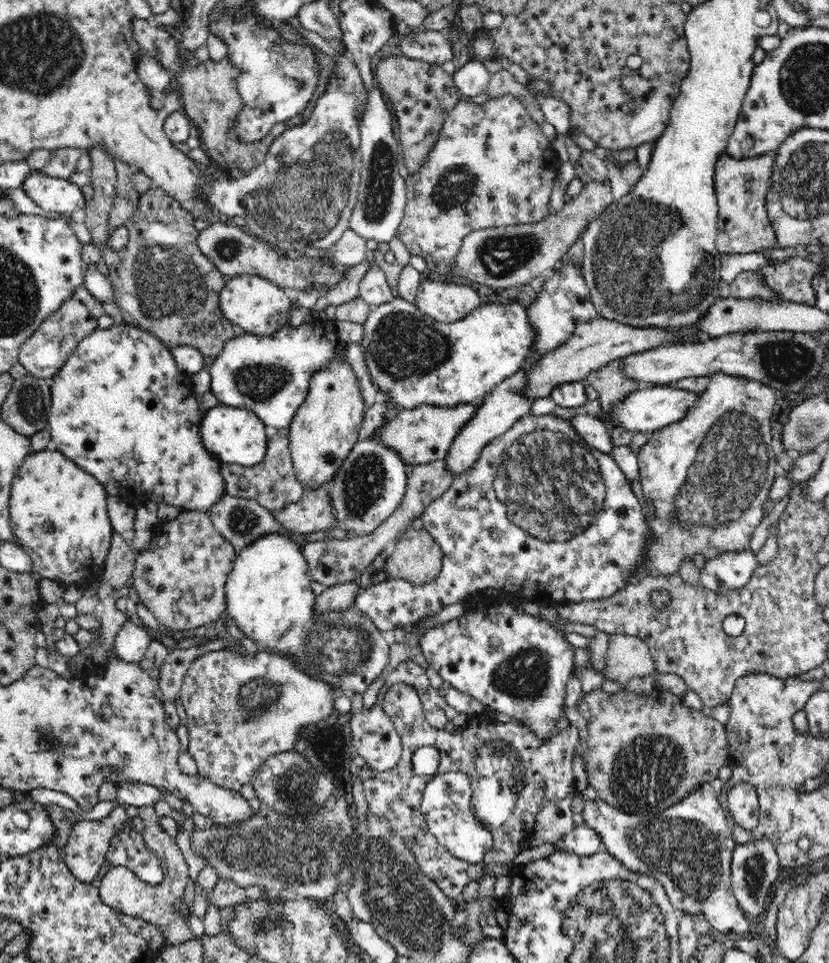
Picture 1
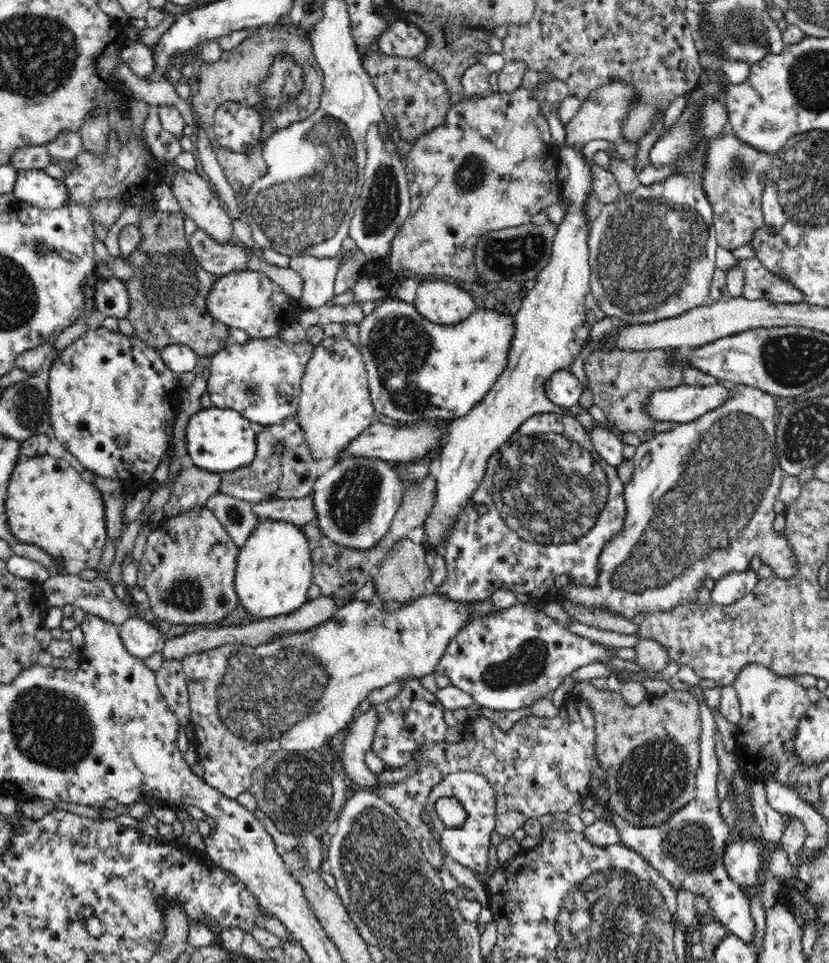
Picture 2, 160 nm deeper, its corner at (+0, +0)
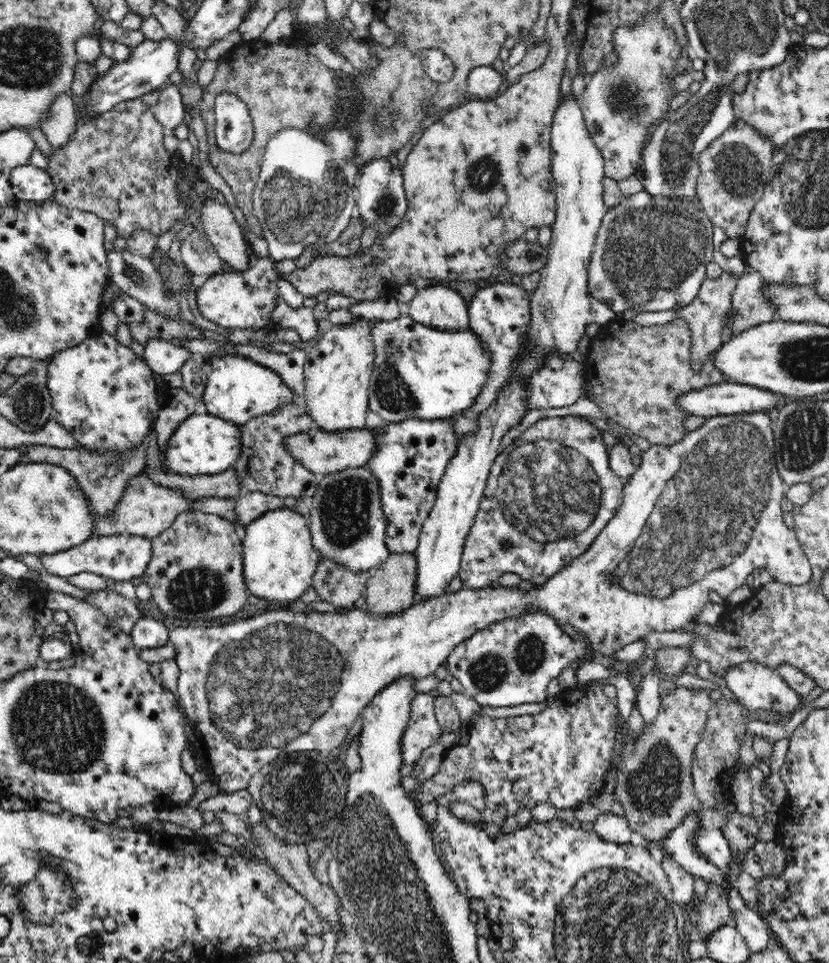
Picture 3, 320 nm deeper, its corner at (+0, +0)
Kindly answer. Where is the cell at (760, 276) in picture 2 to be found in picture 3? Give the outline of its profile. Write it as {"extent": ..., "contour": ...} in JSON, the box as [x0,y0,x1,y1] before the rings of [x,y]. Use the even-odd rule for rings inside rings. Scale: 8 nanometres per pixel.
{"extent":[730,271,775,334],"contour":[[[758,271],[744,274],[736,282],[730,308],[735,310],[732,334],[740,334],[749,327],[775,320],[774,305],[765,293],[765,286],[769,282],[764,281]]]}

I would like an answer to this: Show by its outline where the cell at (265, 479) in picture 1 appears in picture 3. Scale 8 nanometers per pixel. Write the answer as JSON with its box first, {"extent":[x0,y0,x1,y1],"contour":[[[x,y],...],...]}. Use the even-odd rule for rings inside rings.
{"extent":[233,404,319,500],"contour":[[[292,404],[280,406],[276,412],[251,418],[240,426],[242,431],[243,448],[235,460],[233,472],[236,472],[237,486],[243,492],[260,492],[279,496],[281,499],[294,496],[309,500],[316,492],[319,480],[302,461],[292,456],[286,447],[286,438],[296,434],[307,433],[314,426],[308,408]]]}

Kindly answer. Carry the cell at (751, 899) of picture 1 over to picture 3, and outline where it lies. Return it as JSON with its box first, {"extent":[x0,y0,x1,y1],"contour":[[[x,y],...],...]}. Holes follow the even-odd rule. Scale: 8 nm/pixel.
{"extent":[697,828,734,872],"contour":[[[707,828],[706,832],[700,836],[697,846],[710,862],[724,872],[734,864],[730,841],[726,836],[722,836],[718,828]]]}

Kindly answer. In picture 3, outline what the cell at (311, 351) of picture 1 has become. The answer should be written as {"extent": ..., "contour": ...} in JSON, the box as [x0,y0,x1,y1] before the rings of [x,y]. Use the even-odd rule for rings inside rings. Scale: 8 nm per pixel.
{"extent":[201,353,294,426],"contour":[[[233,353],[222,358],[214,358],[210,368],[206,388],[201,398],[208,414],[219,415],[220,418],[242,426],[251,418],[272,414],[280,406],[292,404],[294,390],[288,387],[281,374],[248,355]]]}

